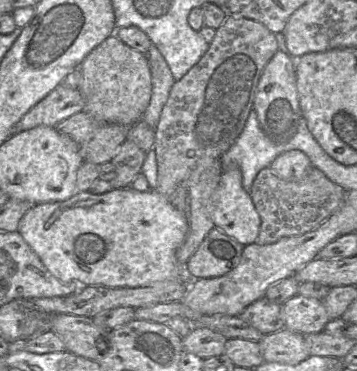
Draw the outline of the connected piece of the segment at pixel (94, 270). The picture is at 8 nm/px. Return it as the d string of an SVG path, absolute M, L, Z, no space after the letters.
M128 186L126 188L112 189L103 194L94 194L90 191L84 191L77 192L75 195L64 201L36 204L33 205L21 218L18 225L18 232L31 249L38 255L50 273L63 282L77 282L81 286L140 287L169 279L188 280L188 276L185 272L185 265L180 264L176 258L176 251L183 244L188 233L187 219L168 199L153 189L140 192L133 189L131 186Z

